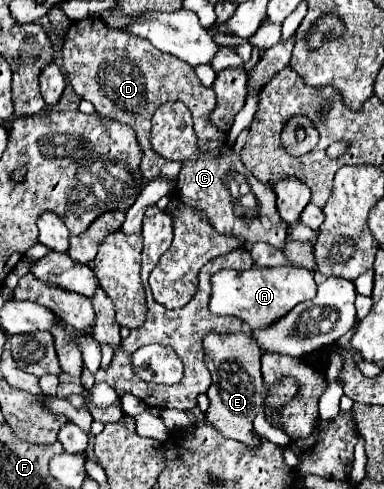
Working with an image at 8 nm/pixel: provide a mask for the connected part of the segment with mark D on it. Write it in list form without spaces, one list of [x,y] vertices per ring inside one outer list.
[[[86,17],[74,21],[68,27],[62,53],[64,67],[68,71],[74,91],[82,99],[90,101],[96,107],[98,115],[134,127],[144,153],[140,165],[144,179],[150,181],[158,175],[176,179],[180,171],[180,163],[162,159],[150,147],[150,119],[154,111],[160,107],[160,103],[166,103],[168,99],[182,101],[192,111],[200,149],[212,151],[226,143],[226,133],[222,133],[210,123],[210,113],[216,107],[214,89],[204,87],[190,65],[184,65],[184,61],[176,61],[176,57],[162,53],[146,39],[128,35],[124,31],[114,31],[108,25],[104,25],[104,21],[98,17]]]

